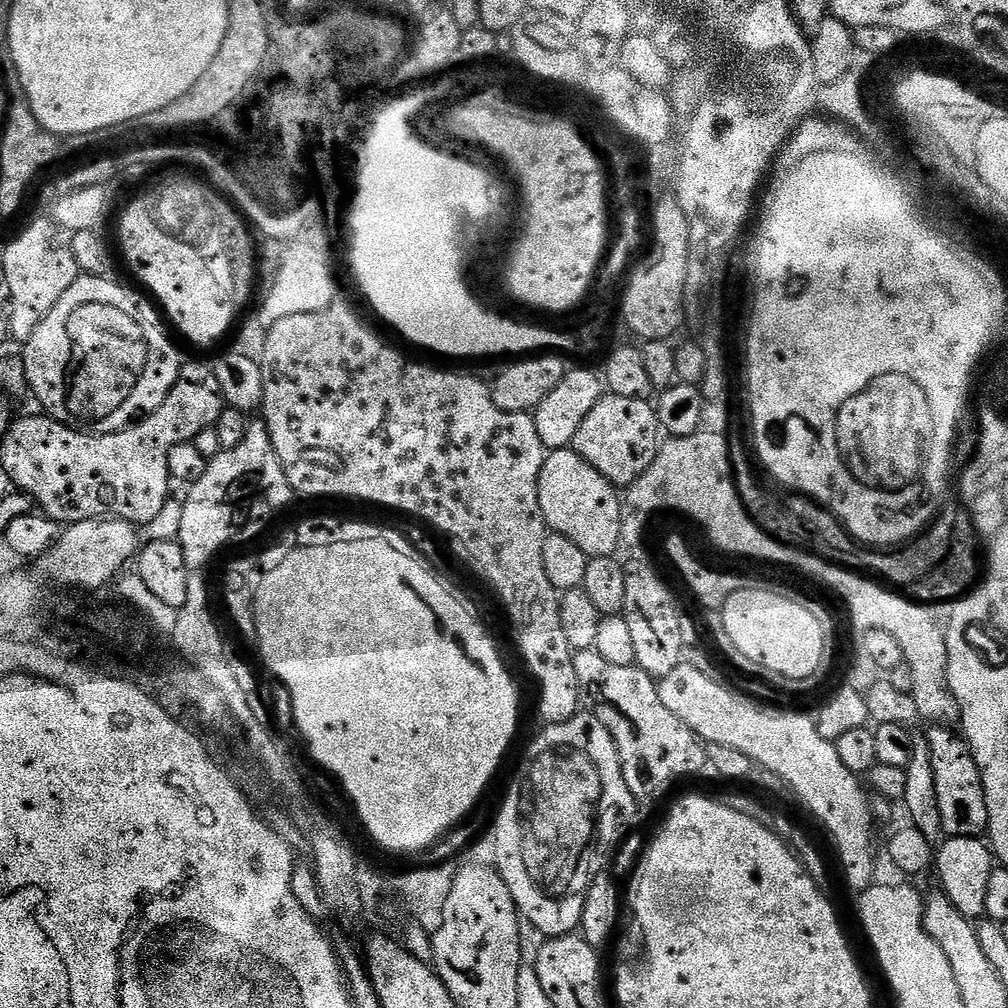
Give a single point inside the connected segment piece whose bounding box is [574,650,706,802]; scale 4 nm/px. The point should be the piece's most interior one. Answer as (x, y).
(655, 749)

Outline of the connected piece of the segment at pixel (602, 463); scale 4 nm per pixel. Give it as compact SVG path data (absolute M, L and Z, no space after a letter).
M605 394L594 410L586 414L582 426L578 426L578 434L574 434L570 447L586 462L590 462L590 466L594 466L602 478L615 484L617 489L624 490L642 474L646 474L661 443L662 429L656 409L648 400Z

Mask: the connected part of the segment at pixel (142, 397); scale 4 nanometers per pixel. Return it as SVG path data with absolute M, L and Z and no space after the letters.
M81 274L77 276L74 286L70 286L70 290L66 290L66 294L62 294L62 298L58 298L58 302L54 302L54 310L50 310L44 315L42 322L38 322L34 334L30 334L30 338L23 341L22 344L22 348L24 348L24 353L22 353L24 378L27 387L32 387L33 394L40 399L40 404L44 407L41 409L53 420L60 420L63 424L68 424L68 412L64 410L64 404L62 404L64 390L60 388L62 386L62 370L68 360L68 338L64 332L64 324L66 324L70 312L84 302L110 302L110 304L116 304L116 306L128 310L132 316L136 316L140 320L158 322L157 324L148 324L150 330L146 330L146 334L150 338L152 352L150 352L148 368L146 368L142 380L138 380L136 392L130 396L130 400L124 404L124 408L120 412L116 412L110 420L106 420L104 424L98 426L98 432L120 432L129 424L147 416L148 413L156 412L158 406L162 406L162 402L170 394L172 387L176 385L176 379L180 377L182 359L180 360L179 350L172 345L171 338L164 333L166 324L161 313L156 311L155 314L140 316L144 310L145 301L138 293L123 288L116 278Z

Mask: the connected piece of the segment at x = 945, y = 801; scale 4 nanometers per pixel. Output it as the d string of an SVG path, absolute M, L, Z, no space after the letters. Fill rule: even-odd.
M948 726L927 729L930 758L934 766L934 790L938 790L938 814L942 814L941 833L945 837L983 837L988 831L988 807L982 786L980 768L968 748L968 741L959 731Z

